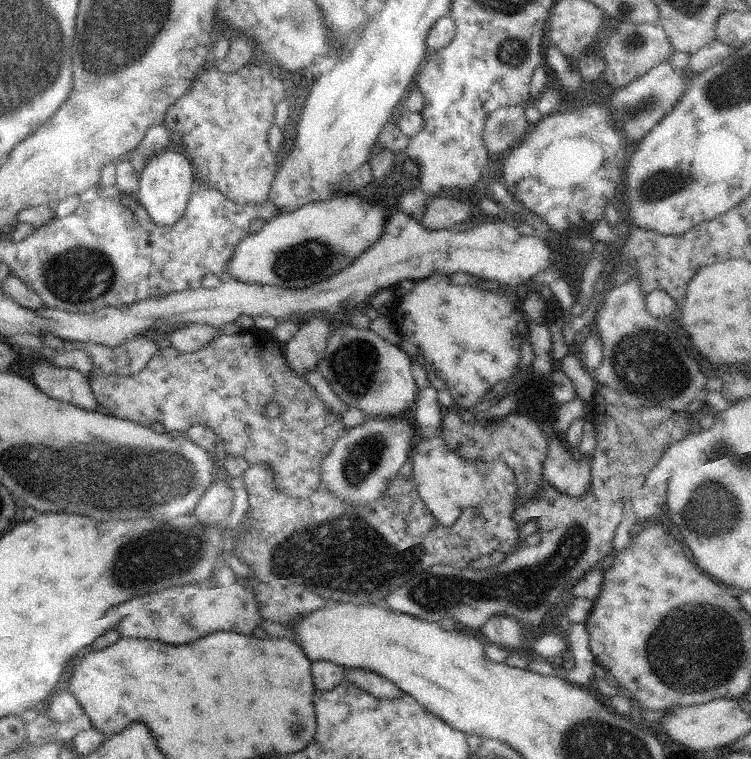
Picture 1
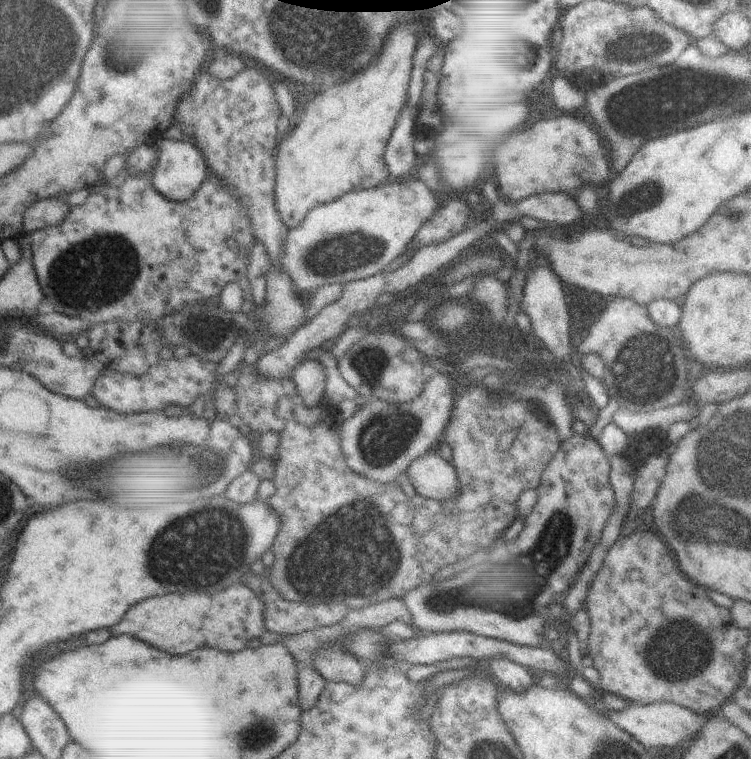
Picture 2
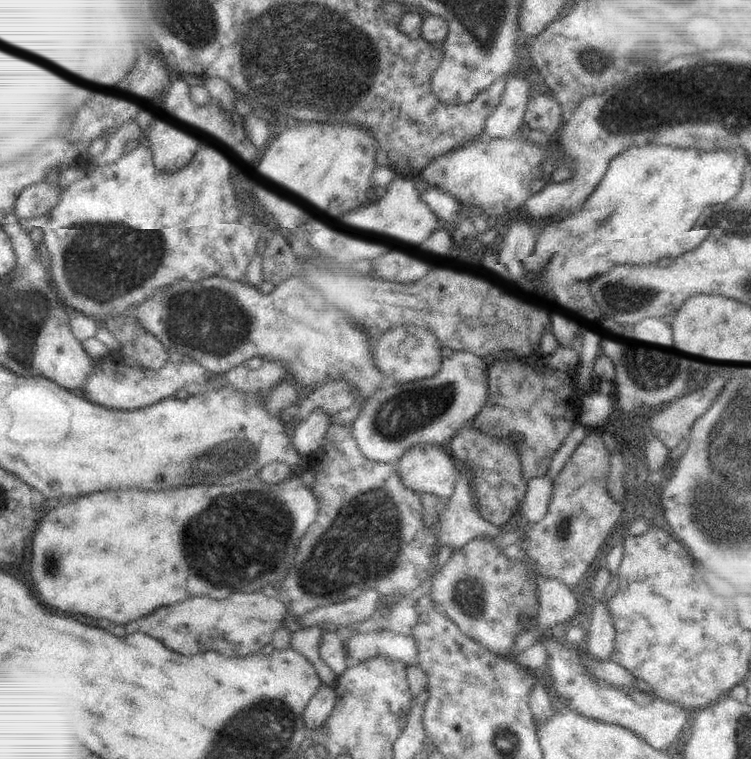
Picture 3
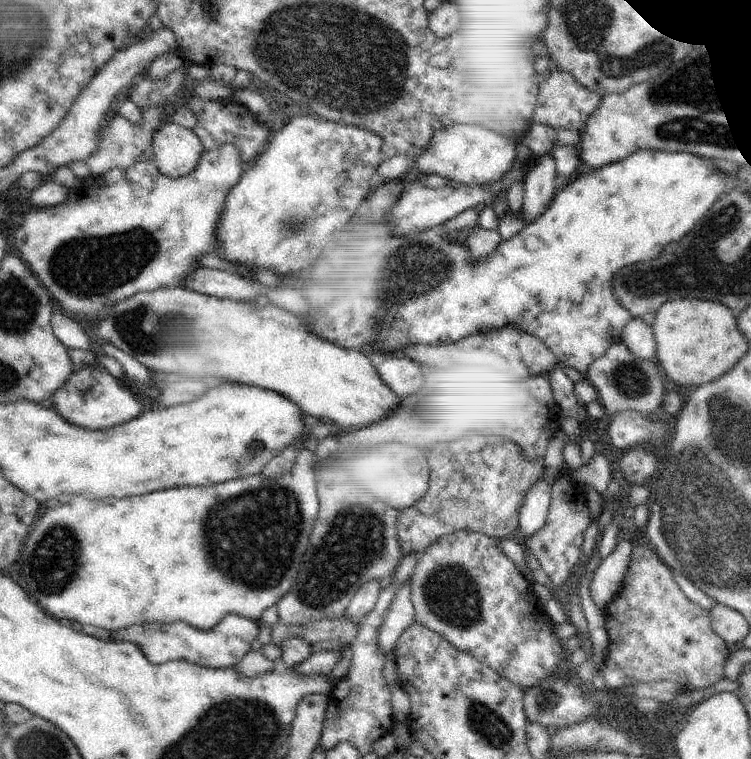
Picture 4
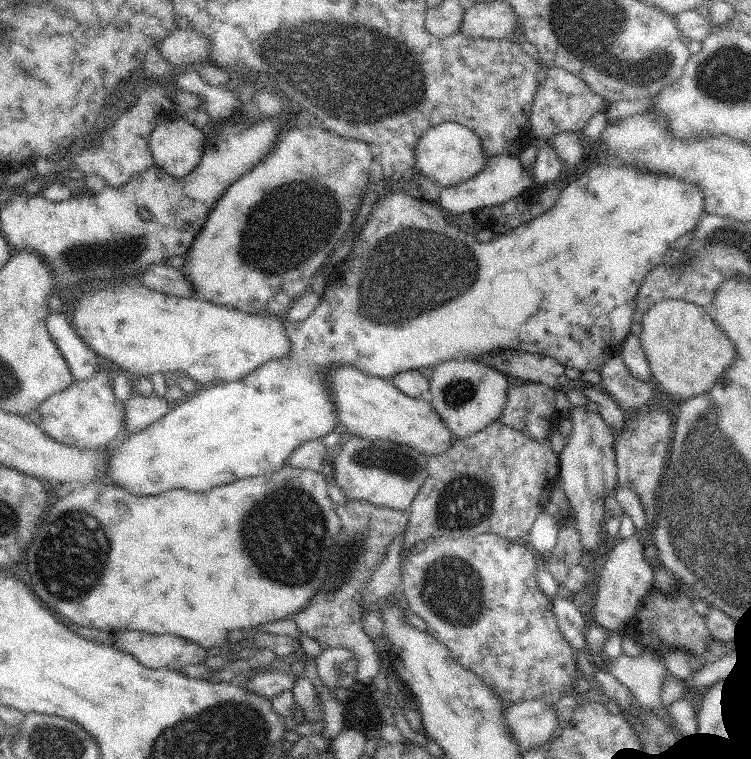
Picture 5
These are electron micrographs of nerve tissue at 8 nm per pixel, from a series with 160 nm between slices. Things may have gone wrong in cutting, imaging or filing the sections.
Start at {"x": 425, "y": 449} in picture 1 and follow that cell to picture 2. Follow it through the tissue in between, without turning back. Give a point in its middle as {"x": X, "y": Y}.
{"x": 433, "y": 477}

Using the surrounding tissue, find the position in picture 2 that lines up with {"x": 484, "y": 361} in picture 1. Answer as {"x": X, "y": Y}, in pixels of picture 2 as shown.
{"x": 496, "y": 358}

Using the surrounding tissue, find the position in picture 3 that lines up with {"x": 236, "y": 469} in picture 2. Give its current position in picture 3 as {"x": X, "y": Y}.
{"x": 249, "y": 464}

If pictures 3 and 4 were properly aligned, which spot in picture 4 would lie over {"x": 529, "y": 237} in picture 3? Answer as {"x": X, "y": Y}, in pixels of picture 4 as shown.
{"x": 547, "y": 221}

